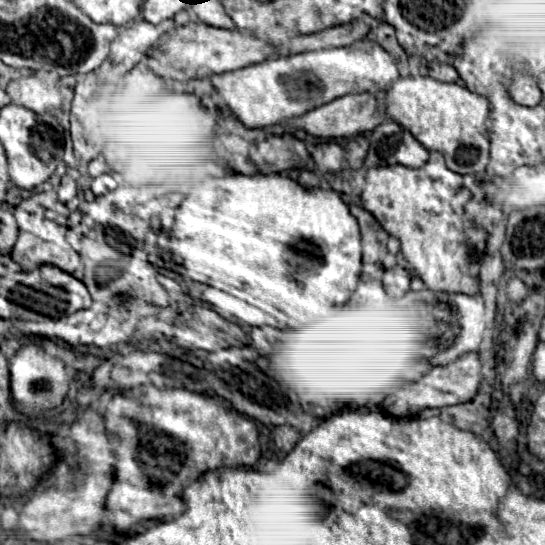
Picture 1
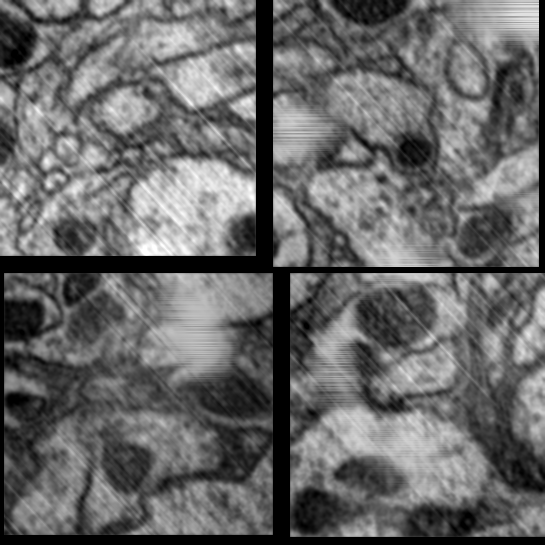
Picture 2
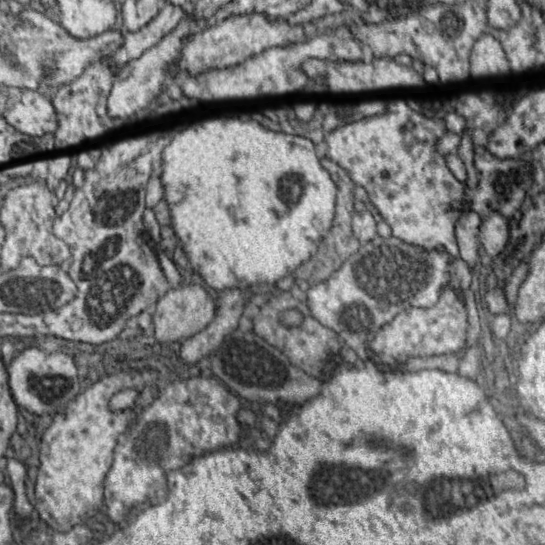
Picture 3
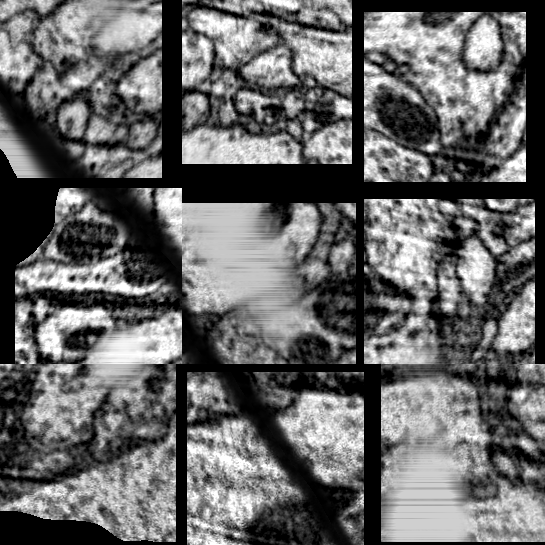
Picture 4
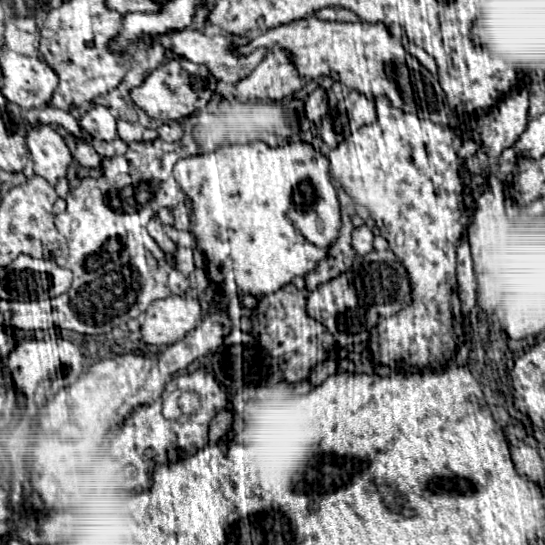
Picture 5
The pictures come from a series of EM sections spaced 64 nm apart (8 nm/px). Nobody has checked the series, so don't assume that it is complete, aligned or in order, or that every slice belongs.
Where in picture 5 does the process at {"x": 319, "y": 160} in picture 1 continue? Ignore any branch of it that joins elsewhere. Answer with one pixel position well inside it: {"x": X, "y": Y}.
{"x": 318, "y": 104}

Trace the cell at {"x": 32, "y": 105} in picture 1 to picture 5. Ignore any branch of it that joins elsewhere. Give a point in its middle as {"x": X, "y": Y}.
{"x": 26, "y": 81}

